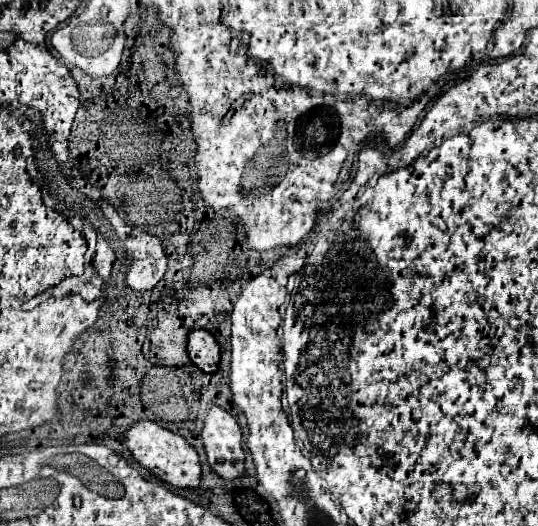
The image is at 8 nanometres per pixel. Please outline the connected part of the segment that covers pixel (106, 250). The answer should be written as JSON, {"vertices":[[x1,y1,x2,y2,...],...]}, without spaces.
{"vertices":[[98,234,96,247,96,261,92,262,92,267,97,271,100,277,108,279,112,271,112,266,116,256,112,248,108,245,102,234]]}

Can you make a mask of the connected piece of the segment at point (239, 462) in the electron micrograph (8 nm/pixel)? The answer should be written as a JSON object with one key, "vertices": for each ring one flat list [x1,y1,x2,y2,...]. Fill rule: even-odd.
{"vertices":[[212,407,202,431,208,463,222,479,238,479,246,473,242,429,236,419,220,407]]}

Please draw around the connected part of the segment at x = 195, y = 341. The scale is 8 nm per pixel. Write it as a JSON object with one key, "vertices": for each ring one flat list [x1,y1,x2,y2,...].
{"vertices":[[194,329,188,341,188,355,204,373,216,373,220,363,220,345,206,329]]}

